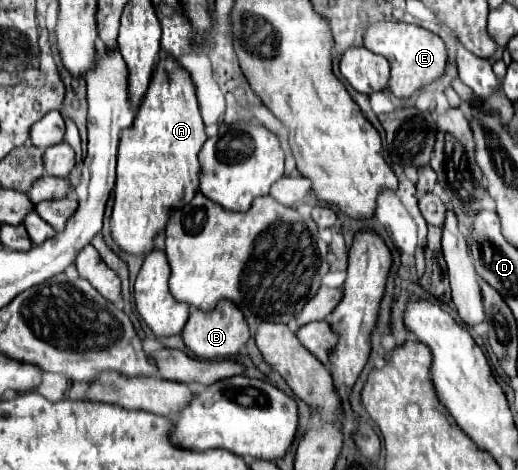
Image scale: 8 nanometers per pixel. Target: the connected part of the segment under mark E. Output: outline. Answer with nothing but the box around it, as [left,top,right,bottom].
[363,22,447,98]

